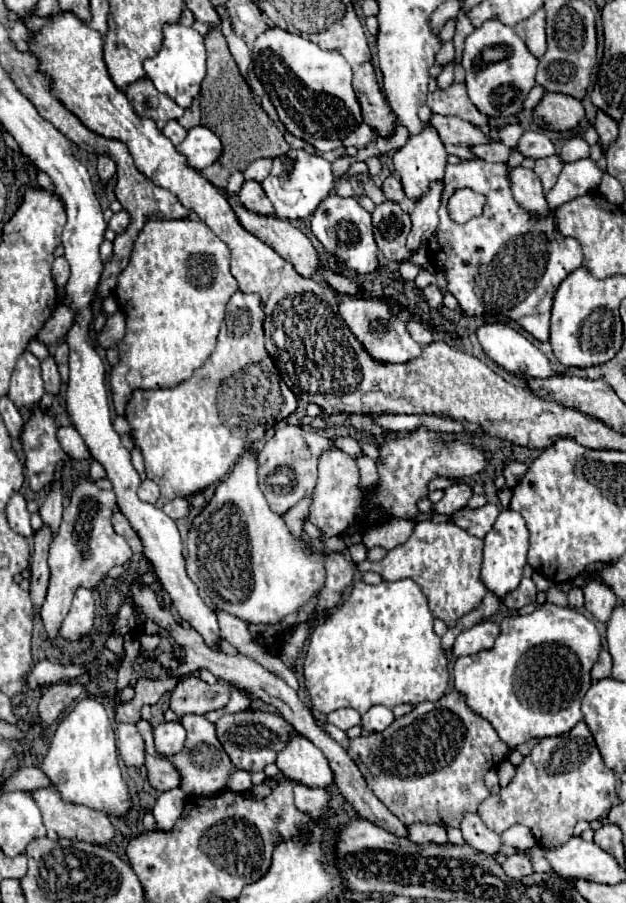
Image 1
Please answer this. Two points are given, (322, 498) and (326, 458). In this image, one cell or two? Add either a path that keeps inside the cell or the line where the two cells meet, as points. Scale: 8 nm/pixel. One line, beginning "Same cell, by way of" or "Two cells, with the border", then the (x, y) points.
Same cell, by way of (325, 478)

